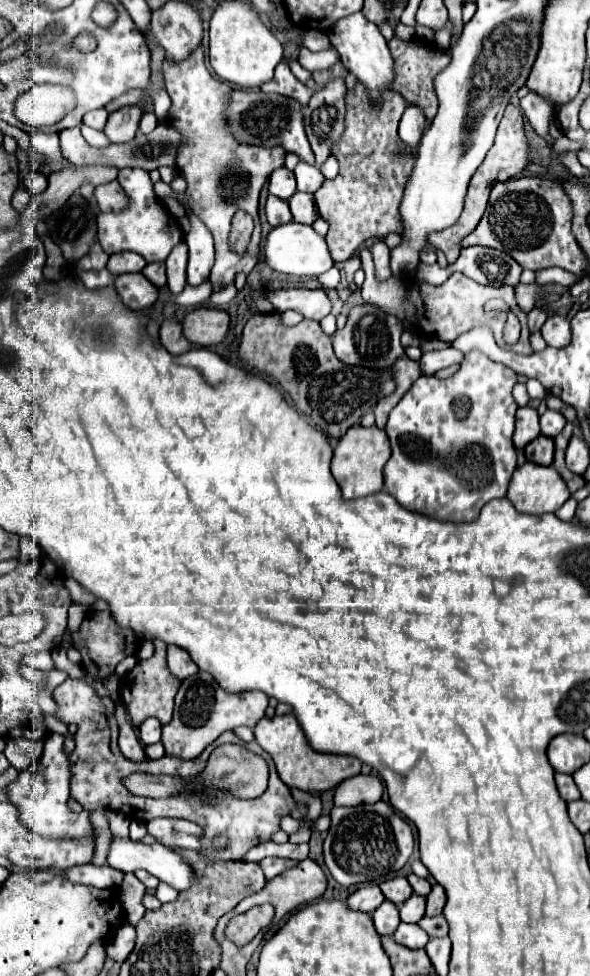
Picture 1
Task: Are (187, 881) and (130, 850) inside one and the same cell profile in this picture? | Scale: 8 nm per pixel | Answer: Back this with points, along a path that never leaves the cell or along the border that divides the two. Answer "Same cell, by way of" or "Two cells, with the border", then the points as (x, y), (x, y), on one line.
Same cell, by way of (159, 859)

